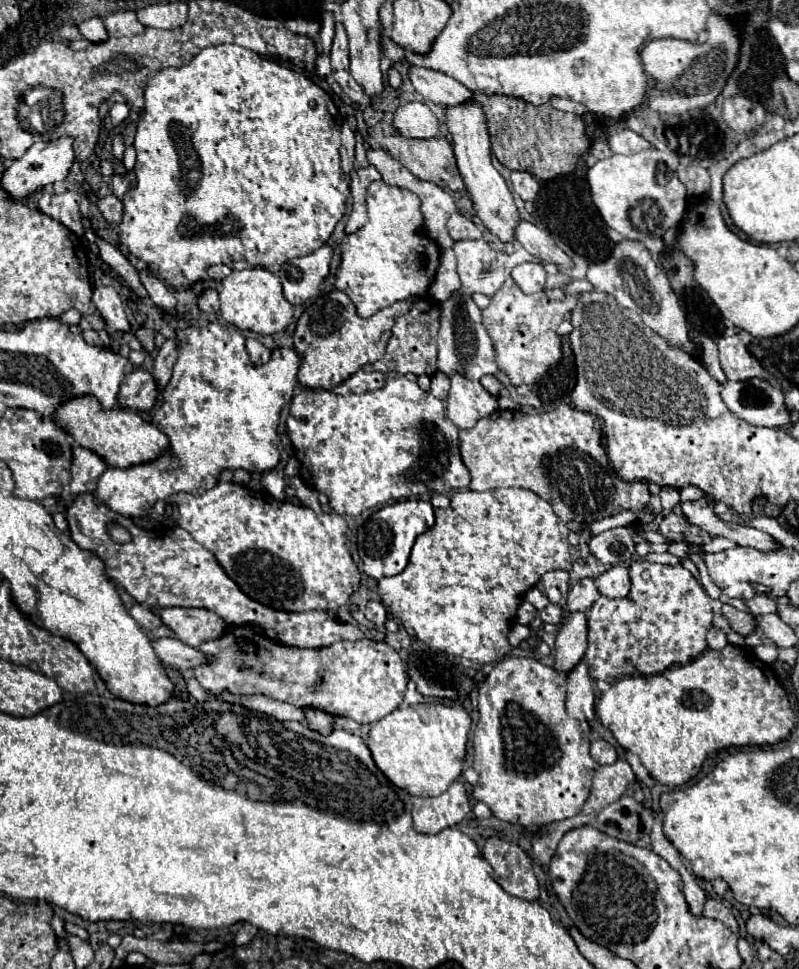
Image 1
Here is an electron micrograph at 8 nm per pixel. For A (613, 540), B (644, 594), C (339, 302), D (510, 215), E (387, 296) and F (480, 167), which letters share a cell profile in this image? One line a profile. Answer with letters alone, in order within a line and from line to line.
A
B
C
D F
E

